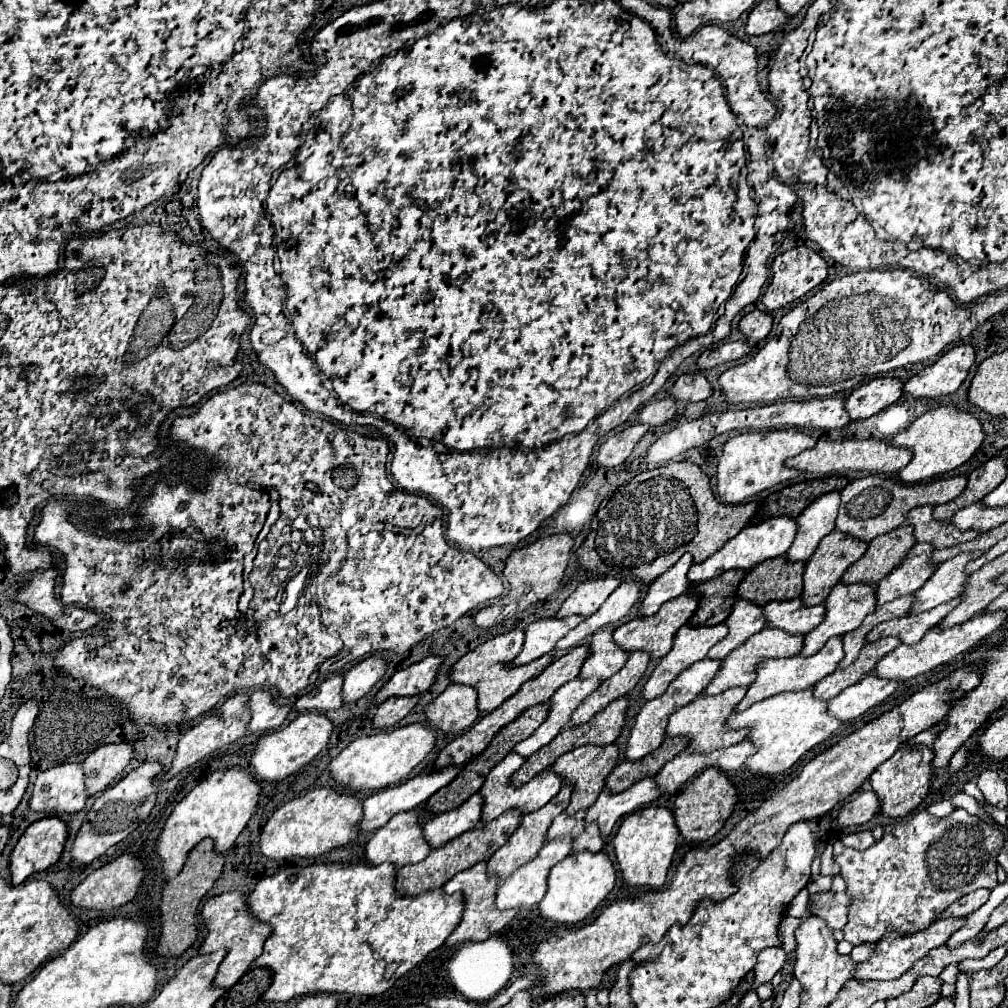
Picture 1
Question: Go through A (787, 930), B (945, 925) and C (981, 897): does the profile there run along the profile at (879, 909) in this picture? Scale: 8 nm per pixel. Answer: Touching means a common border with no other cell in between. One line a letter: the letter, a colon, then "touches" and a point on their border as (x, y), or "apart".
A: apart
B: touches (908, 933)
C: touches (963, 896)

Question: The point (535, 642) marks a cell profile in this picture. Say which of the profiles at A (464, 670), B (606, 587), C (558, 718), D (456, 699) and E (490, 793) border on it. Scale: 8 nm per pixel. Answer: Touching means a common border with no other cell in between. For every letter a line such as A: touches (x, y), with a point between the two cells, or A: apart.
A: touches (520, 652)
B: touches (570, 615)
C: apart
D: apart
E: apart

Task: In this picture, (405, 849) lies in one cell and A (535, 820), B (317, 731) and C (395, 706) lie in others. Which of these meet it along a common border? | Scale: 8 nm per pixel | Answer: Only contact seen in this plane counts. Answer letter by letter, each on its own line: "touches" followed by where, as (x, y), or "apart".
A: apart
B: apart
C: apart

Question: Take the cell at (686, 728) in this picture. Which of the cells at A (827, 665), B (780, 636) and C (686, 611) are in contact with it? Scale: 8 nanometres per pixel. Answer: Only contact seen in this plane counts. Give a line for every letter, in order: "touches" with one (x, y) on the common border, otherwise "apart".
A: touches (742, 699)
B: touches (724, 690)
C: apart

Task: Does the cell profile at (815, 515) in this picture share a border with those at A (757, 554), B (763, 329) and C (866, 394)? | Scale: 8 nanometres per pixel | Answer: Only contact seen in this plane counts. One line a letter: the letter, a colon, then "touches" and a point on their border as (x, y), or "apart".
A: touches (794, 537)
B: apart
C: apart

